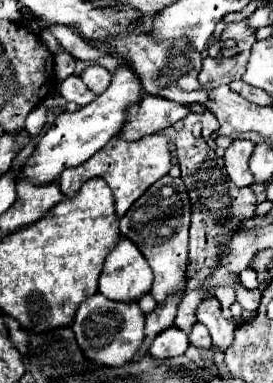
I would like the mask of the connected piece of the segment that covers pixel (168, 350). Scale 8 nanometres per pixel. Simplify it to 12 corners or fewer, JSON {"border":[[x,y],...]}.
{"border":[[175,326],[153,340],[155,362],[185,354],[187,334]]}

